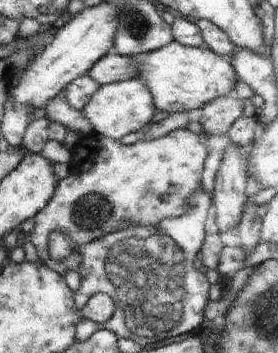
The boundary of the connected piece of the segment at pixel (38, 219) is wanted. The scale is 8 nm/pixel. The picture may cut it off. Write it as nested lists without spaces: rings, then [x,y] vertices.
[[[188,128],[177,129],[164,137],[150,141],[140,141],[131,145],[122,145],[120,141],[107,138],[102,134],[80,138],[69,161],[68,177],[57,181],[52,199],[34,216],[34,227],[28,235],[28,241],[36,248],[38,257],[52,271],[65,276],[67,271],[80,267],[81,255],[74,252],[65,262],[58,262],[48,254],[48,236],[55,229],[61,229],[76,245],[94,241],[104,235],[119,232],[128,226],[157,226],[167,218],[177,218],[187,212],[187,201],[191,195],[201,189],[203,167],[207,158],[206,133],[192,133]]]

